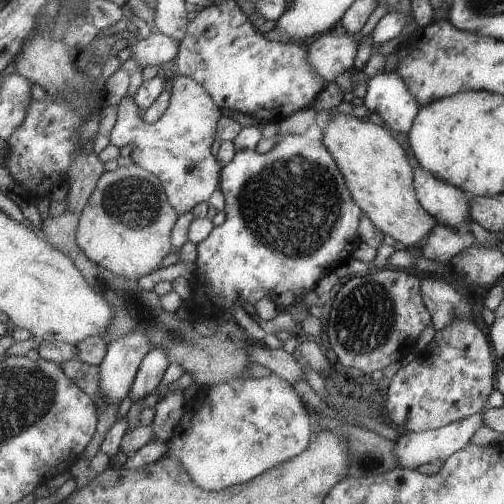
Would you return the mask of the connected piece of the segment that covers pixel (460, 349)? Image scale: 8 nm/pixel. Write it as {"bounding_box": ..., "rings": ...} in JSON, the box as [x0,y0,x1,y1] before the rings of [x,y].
{"bounding_box":[385,320,496,433],"rings":[[[457,320],[447,328],[438,330],[431,344],[396,372],[388,388],[385,406],[387,416],[397,425],[398,430],[414,433],[436,429],[475,416],[477,412],[484,410],[489,397],[495,391],[495,373],[496,356],[485,332],[473,320]]]}

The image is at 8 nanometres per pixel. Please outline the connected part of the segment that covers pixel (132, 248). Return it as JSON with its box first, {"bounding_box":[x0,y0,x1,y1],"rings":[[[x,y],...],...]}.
{"bounding_box":[78,163,181,281],"rings":[[[136,163],[104,172],[83,210],[78,227],[79,247],[113,275],[138,281],[161,269],[175,247],[172,235],[181,214],[172,206],[160,179]]]}

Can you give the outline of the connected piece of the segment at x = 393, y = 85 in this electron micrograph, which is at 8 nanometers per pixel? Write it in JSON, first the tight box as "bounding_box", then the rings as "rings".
{"bounding_box":[362,70,422,136],"rings":[[[395,70],[372,76],[369,85],[362,108],[379,115],[388,129],[409,136],[422,107],[408,83]]]}

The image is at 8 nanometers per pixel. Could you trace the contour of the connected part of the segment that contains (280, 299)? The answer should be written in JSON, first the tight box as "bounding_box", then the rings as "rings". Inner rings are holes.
{"bounding_box":[195,109,364,344],"rings":[[[306,109],[289,116],[279,125],[279,142],[265,154],[257,152],[257,144],[263,138],[263,124],[243,128],[234,144],[237,155],[230,164],[223,166],[220,190],[226,198],[226,220],[217,226],[211,235],[197,246],[198,257],[195,263],[207,280],[208,292],[217,296],[216,302],[221,302],[223,308],[217,313],[204,314],[199,310],[202,318],[213,316],[217,320],[217,334],[244,344],[245,330],[237,325],[230,311],[232,305],[238,305],[241,298],[253,306],[247,313],[256,318],[254,306],[262,299],[269,298],[277,306],[286,308],[299,302],[311,290],[315,289],[332,264],[347,262],[353,252],[361,246],[359,235],[361,216],[364,211],[351,196],[345,176],[341,174],[333,154],[324,142],[324,130],[319,124],[318,112]]]}

